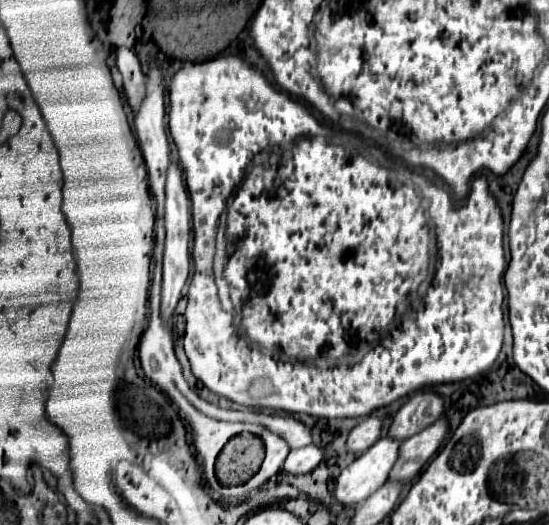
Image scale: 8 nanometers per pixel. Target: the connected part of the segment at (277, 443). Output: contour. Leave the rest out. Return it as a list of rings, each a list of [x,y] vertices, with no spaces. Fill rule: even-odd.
[[[255,425],[253,435],[259,435],[265,443],[265,461],[263,461],[261,471],[255,477],[269,477],[271,479],[273,475],[277,475],[281,471],[281,465],[289,453],[289,447],[279,435],[275,435],[269,429],[259,427],[259,425]]]

